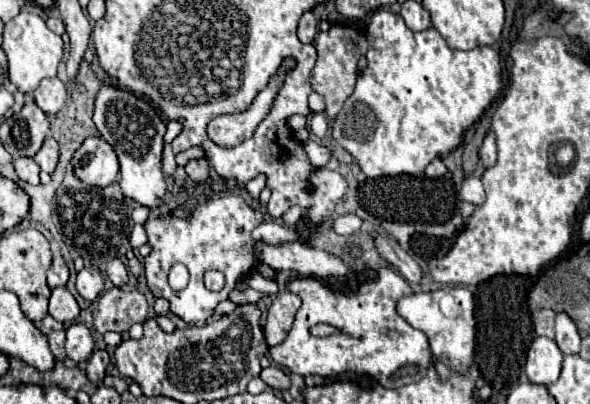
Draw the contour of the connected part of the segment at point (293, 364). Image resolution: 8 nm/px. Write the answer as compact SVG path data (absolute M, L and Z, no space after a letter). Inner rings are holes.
M390 266L380 268L376 280L360 282L352 292L332 290L316 278L294 278L286 288L300 296L302 306L288 338L280 346L270 348L270 354L274 362L286 366L290 372L300 376L318 374L322 378L356 372L374 378L384 388L400 388L418 382L428 372L432 354L426 334L412 328L394 310L396 300L404 294L412 294L412 288ZM320 322L334 326L338 334L326 338L310 336L308 328Z

